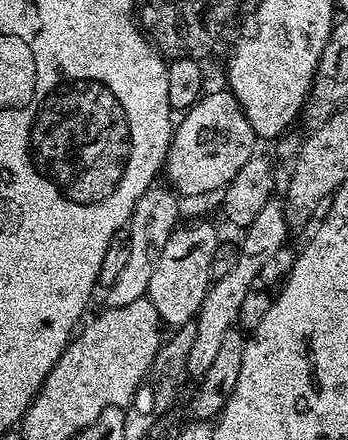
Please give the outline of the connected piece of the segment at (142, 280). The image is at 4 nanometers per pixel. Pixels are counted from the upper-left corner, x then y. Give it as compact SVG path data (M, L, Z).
M151 185L136 201L134 211L130 214L128 224L128 238L130 241L130 256L128 265L120 272L120 277L105 292L106 307L119 307L120 305L132 305L132 301L147 298L152 281L152 269L164 249L168 245L168 237L179 226L178 202L179 196L169 186Z

